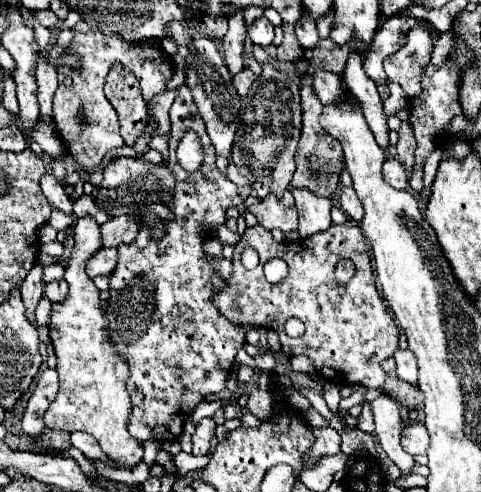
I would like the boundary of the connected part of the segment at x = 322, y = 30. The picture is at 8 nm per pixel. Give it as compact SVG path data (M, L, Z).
M334 7L324 16L316 21L319 41L329 37L334 22Z

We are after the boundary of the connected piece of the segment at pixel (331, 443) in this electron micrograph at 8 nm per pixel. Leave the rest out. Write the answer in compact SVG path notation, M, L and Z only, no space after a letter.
M312 429L316 435L314 449L310 449L310 461L318 463L324 455L340 453L340 435L334 429Z

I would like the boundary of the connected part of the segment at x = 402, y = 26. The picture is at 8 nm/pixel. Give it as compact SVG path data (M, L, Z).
M400 11L398 15L386 19L372 43L372 49L364 55L364 71L376 85L386 85L386 73L382 69L382 61L388 55L394 55L402 45L406 45L406 33L416 27L418 19L410 15L410 11Z

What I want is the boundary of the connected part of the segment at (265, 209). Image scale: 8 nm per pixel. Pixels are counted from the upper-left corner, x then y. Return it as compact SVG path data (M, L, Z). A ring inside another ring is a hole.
M286 191L282 199L276 199L274 195L266 195L258 203L250 205L248 211L258 219L258 225L262 225L268 231L280 229L282 233L290 233L296 231L298 227L296 205L290 191Z

